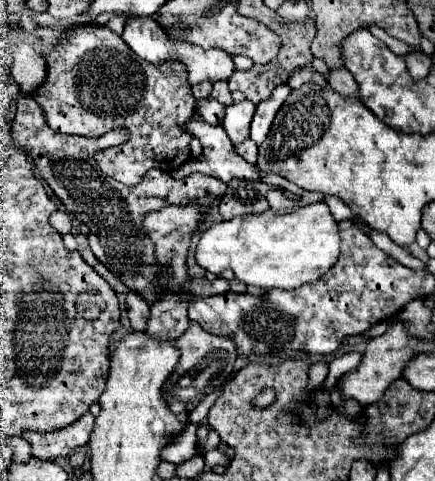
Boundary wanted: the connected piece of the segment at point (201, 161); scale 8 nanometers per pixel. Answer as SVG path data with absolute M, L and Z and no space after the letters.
M194 118L186 126L192 136L196 134L196 138L200 138L204 152L196 162L188 162L188 164L180 166L174 172L176 178L184 178L192 172L202 172L202 174L216 176L226 184L232 178L248 178L248 180L262 182L258 166L246 162L234 150L232 142L230 142L228 134L222 130L222 126L210 126L208 122L194 120Z

